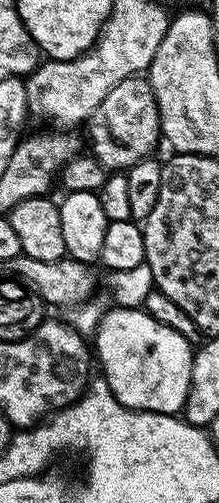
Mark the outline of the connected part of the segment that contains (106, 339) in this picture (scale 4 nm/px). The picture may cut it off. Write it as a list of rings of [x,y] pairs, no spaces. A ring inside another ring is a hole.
[[[117,306],[103,311],[102,319],[98,322],[98,327],[92,336],[92,348],[96,353],[96,364],[102,367],[101,375],[104,377],[106,384],[112,390],[112,394],[125,408],[134,408],[137,412],[163,412],[165,416],[172,416],[181,413],[186,407],[186,399],[188,398],[188,390],[190,389],[190,379],[192,378],[192,362],[194,361],[195,349],[192,344],[177,333],[170,325],[164,325],[158,322],[142,308],[120,308]]]

